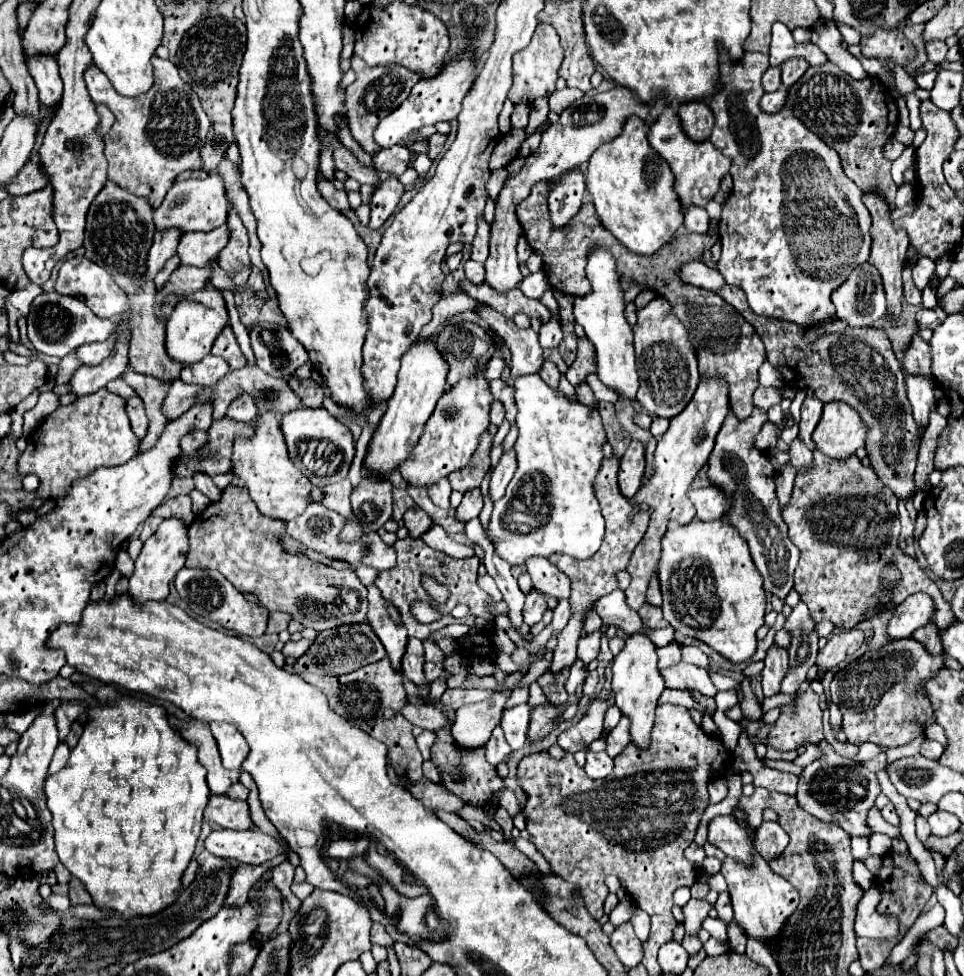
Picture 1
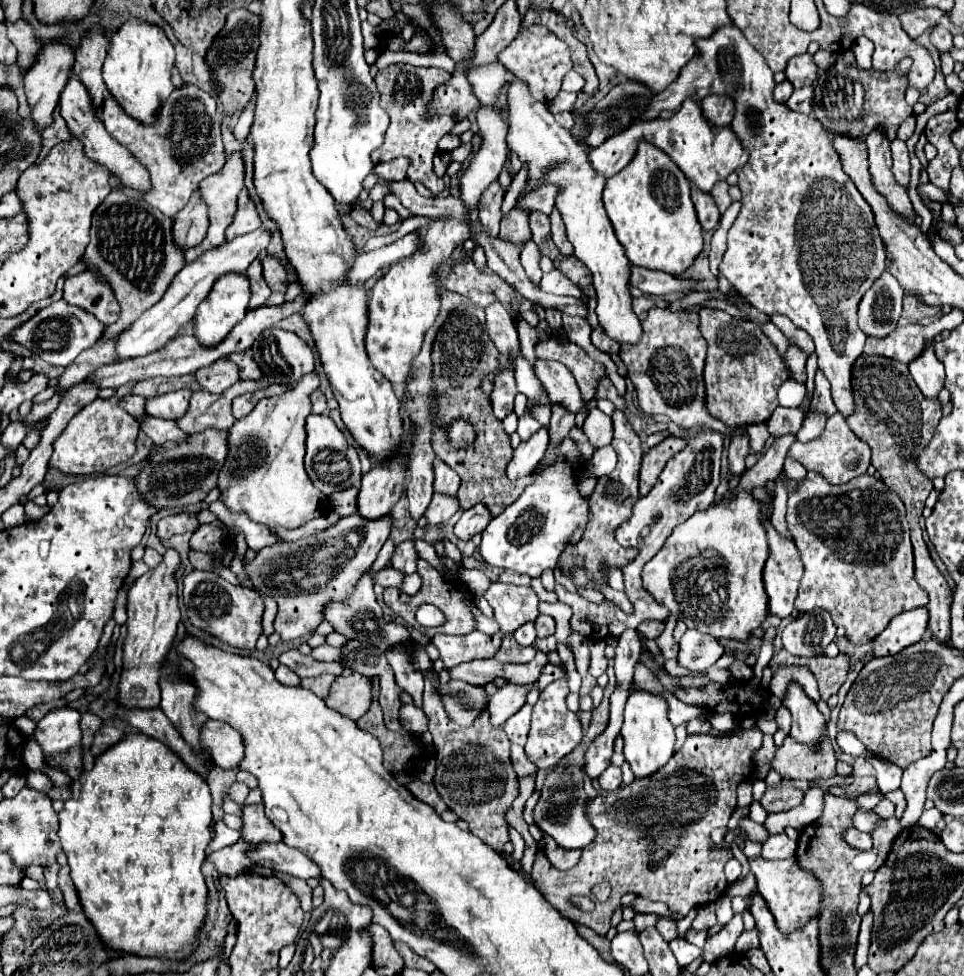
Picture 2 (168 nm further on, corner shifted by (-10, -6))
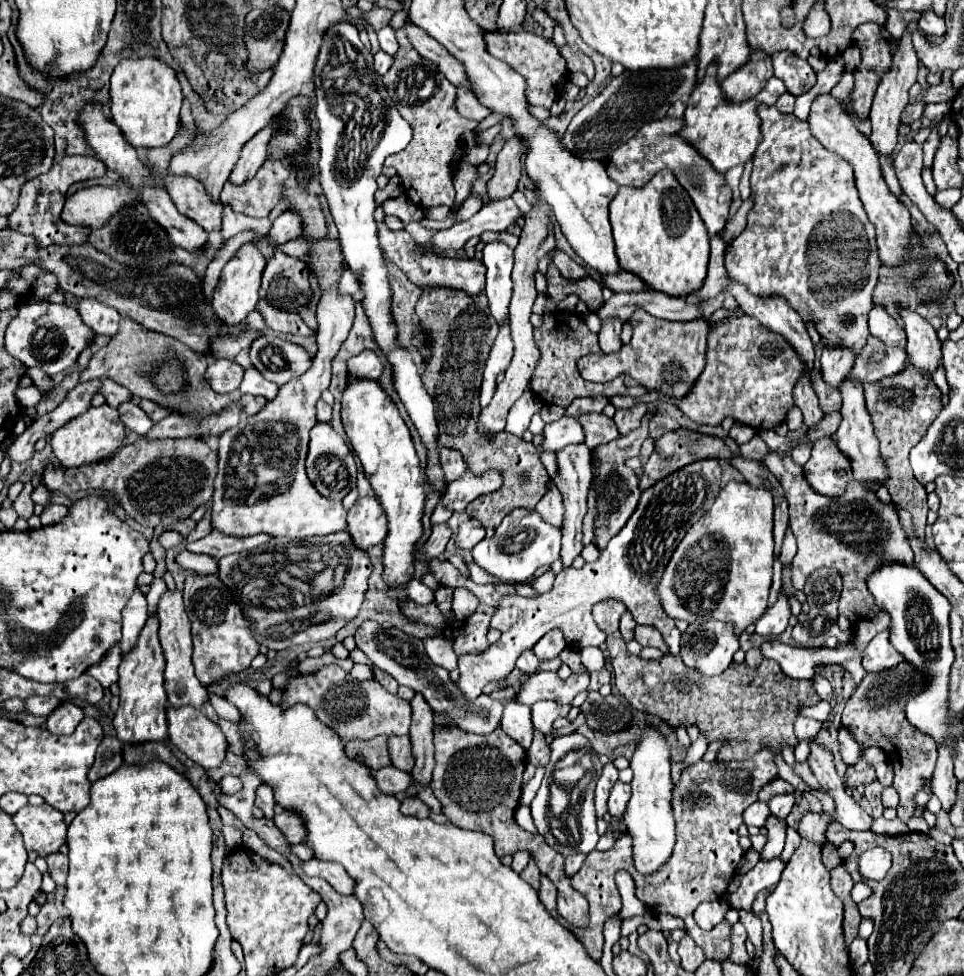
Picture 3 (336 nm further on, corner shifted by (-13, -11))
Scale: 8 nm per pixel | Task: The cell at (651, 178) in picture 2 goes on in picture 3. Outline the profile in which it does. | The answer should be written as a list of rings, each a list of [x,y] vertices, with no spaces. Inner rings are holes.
[[[669,170],[657,172],[651,178],[651,182],[645,184],[645,188],[619,188],[617,196],[609,204],[609,218],[613,226],[615,254],[619,266],[639,276],[649,290],[665,292],[669,296],[679,298],[703,286],[703,280],[707,276],[707,264],[709,264],[709,234],[699,212],[689,200],[689,194],[681,188],[681,184],[675,180],[675,176]]]

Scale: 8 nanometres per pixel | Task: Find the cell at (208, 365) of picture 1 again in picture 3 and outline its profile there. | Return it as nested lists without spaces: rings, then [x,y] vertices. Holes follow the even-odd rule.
[[[213,360],[205,378],[217,394],[227,394],[239,388],[243,380],[243,368],[233,360]]]

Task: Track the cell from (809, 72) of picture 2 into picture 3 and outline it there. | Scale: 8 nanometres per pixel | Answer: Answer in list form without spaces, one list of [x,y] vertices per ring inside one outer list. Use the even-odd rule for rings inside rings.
[[[781,50],[773,54],[775,76],[781,78],[787,86],[787,92],[793,96],[801,96],[809,92],[815,84],[815,70],[807,60],[801,60],[797,54],[789,50]]]

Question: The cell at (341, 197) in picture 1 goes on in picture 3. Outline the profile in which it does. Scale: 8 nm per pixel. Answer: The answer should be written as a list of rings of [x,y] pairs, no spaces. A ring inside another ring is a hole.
[[[385,222],[379,224],[379,242],[381,242],[381,248],[383,248],[387,260],[397,264],[407,274],[407,278],[421,288],[445,286],[445,288],[457,288],[457,290],[463,290],[463,292],[469,292],[475,296],[485,286],[485,266],[475,258],[461,260],[461,258],[449,258],[449,256],[437,254],[437,252],[423,252],[419,242],[415,242],[409,232],[405,232],[405,230],[391,232],[385,226]]]

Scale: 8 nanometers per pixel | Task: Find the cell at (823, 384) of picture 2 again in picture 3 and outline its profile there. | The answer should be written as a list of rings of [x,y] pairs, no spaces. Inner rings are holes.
[[[825,346],[821,354],[821,372],[825,376],[825,382],[831,388],[839,386],[841,380],[845,378],[845,372],[849,372],[849,368],[853,366],[853,360],[855,352],[851,352],[849,348]]]

